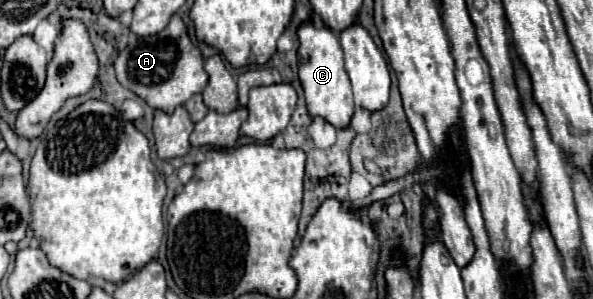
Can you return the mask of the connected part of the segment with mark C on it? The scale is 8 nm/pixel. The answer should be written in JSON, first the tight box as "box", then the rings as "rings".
{"box":[298,18,354,128],"rings":[[[312,18],[304,20],[298,30],[298,76],[302,82],[306,104],[310,116],[322,116],[336,128],[348,128],[350,118],[354,114],[354,100],[352,100],[352,86],[348,74],[344,70],[342,46],[338,36],[328,26],[318,26]]]}

